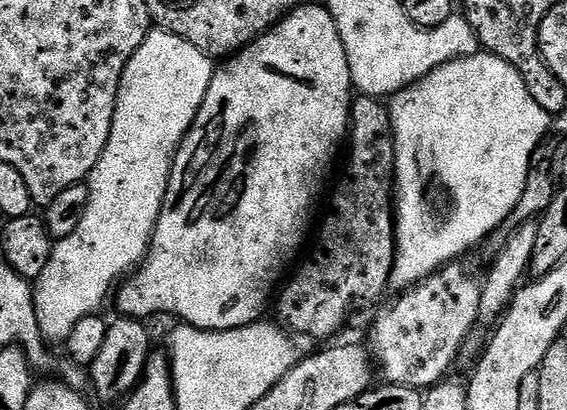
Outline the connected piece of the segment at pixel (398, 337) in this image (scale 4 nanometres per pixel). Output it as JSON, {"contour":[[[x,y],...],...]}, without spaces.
{"contour":[[[450,262],[445,265],[444,268],[439,268],[437,271],[432,272],[425,280],[420,280],[413,288],[402,291],[401,296],[377,321],[373,324],[373,329],[369,332],[369,340],[367,339],[367,347],[375,361],[376,367],[379,369],[385,377],[383,377],[384,383],[387,384],[398,384],[399,386],[407,386],[408,388],[415,388],[418,390],[428,390],[435,384],[441,383],[442,380],[446,379],[450,375],[449,367],[453,364],[453,359],[456,358],[460,352],[461,347],[465,344],[465,339],[468,338],[469,334],[473,330],[473,326],[481,316],[481,287],[482,281],[473,277],[471,273],[465,268],[460,268],[460,263]]]}

